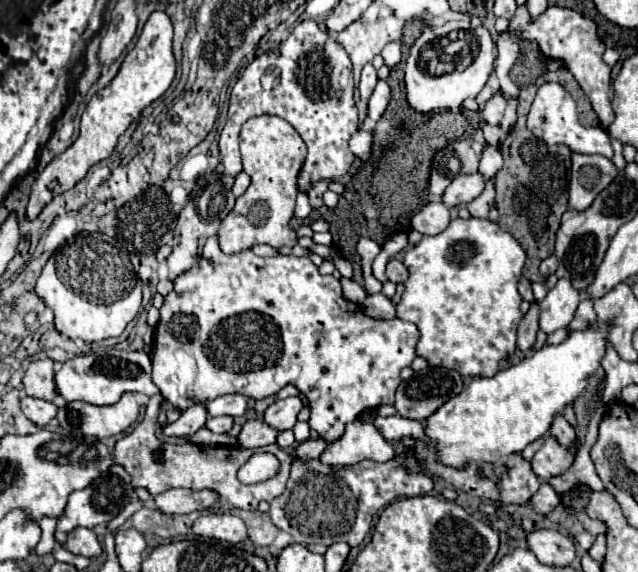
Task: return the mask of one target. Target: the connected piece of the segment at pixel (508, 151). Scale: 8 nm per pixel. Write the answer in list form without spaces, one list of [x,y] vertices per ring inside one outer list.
[[[560,68],[556,72],[546,72],[538,78],[538,82],[522,86],[518,90],[518,122],[508,132],[506,140],[500,144],[500,152],[504,156],[504,166],[494,178],[496,186],[496,208],[500,212],[498,226],[506,232],[510,232],[518,244],[526,252],[526,264],[524,264],[524,276],[530,282],[544,282],[542,274],[538,272],[540,262],[554,252],[554,240],[556,230],[560,226],[562,214],[568,210],[568,178],[570,178],[570,148],[566,146],[546,146],[542,140],[538,140],[528,128],[526,128],[526,116],[530,110],[530,104],[534,100],[534,94],[540,84],[544,82],[560,82],[574,100],[584,98],[580,84],[574,80],[568,68]]]

